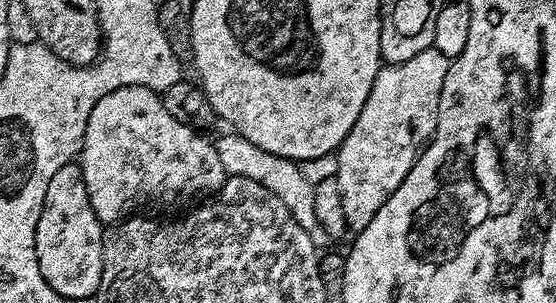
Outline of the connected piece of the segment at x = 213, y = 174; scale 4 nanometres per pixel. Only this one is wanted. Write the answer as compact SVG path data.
M125 85L119 91L111 91L111 95L103 95L87 119L87 131L79 154L87 195L97 218L106 226L115 225L144 210L141 208L148 201L157 200L159 208L169 209L177 204L188 206L216 193L225 184L227 174L223 163L219 163L216 144L209 139L206 134L187 127L187 123L179 123L175 115L170 115L167 107L163 107L161 94L153 89L142 85Z

